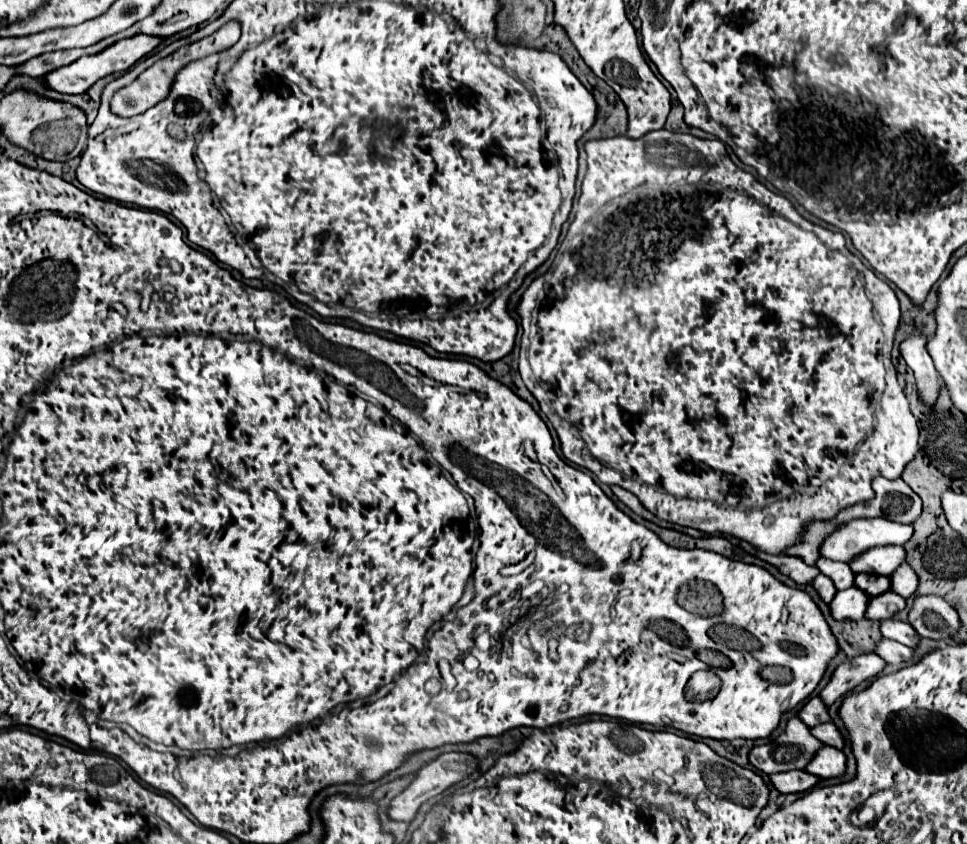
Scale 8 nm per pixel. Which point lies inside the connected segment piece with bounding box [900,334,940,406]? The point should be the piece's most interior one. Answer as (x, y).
(914, 351)

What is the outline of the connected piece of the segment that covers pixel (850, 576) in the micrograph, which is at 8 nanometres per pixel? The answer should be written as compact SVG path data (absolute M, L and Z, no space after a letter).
M818 560L818 570L824 574L824 576L828 576L828 578L832 578L832 582L834 582L834 586L838 588L838 590L846 590L846 588L852 588L854 584L852 584L852 580L854 580L854 572L852 572L852 568L844 562L844 564L836 564L834 560Z

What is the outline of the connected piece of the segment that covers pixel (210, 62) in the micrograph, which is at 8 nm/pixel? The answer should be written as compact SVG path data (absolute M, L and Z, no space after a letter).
M216 54L184 66L172 84L168 98L134 118L114 116L114 112L110 112L110 100L112 90L120 90L122 86L134 82L136 66L112 80L102 92L102 104L88 130L88 146L82 154L76 176L86 188L110 200L172 214L188 230L190 242L210 250L222 264L242 272L244 278L264 278L264 272L250 264L244 250L236 244L234 234L228 232L224 218L212 204L208 184L198 178L198 166L192 154L194 134L200 132L204 118L208 116L208 108L212 108L210 90L214 86L214 76Z

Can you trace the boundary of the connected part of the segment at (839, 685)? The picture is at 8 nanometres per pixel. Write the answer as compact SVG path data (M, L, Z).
M874 652L858 656L850 662L844 662L834 670L828 686L820 692L820 698L828 706L832 706L836 700L842 700L850 690L854 690L864 680L876 678L884 668L886 668L886 662Z

